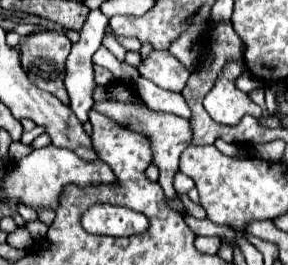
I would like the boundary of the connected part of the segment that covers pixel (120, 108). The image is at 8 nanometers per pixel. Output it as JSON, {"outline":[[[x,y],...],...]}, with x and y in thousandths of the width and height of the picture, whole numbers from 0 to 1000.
{"outline":[[[351,381],[323,396],[323,419],[385,442],[392,457],[406,457],[406,472],[441,479],[469,502],[490,502],[497,517],[517,525],[524,540],[524,570],[531,570],[531,623],[545,623],[552,638],[552,698],[573,721],[573,743],[601,751],[615,743],[608,713],[601,713],[601,660],[615,653],[615,623],[622,623],[622,592],[642,570],[642,555],[656,555],[656,457],[594,426],[545,426],[524,411],[503,411],[497,396],[476,389],[413,389],[413,381]]]}

